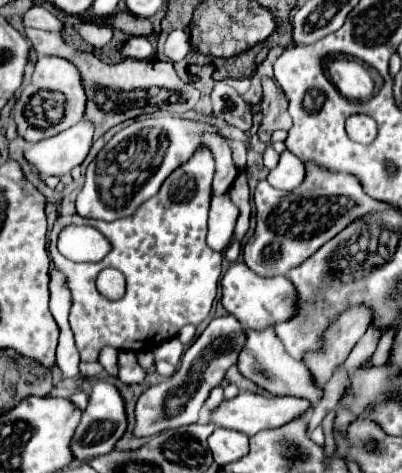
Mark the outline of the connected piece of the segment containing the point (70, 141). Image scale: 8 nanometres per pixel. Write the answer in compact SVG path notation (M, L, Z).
M80 121L78 125L54 137L42 139L38 143L26 143L24 157L42 177L62 177L86 159L92 145L92 135L92 123Z

